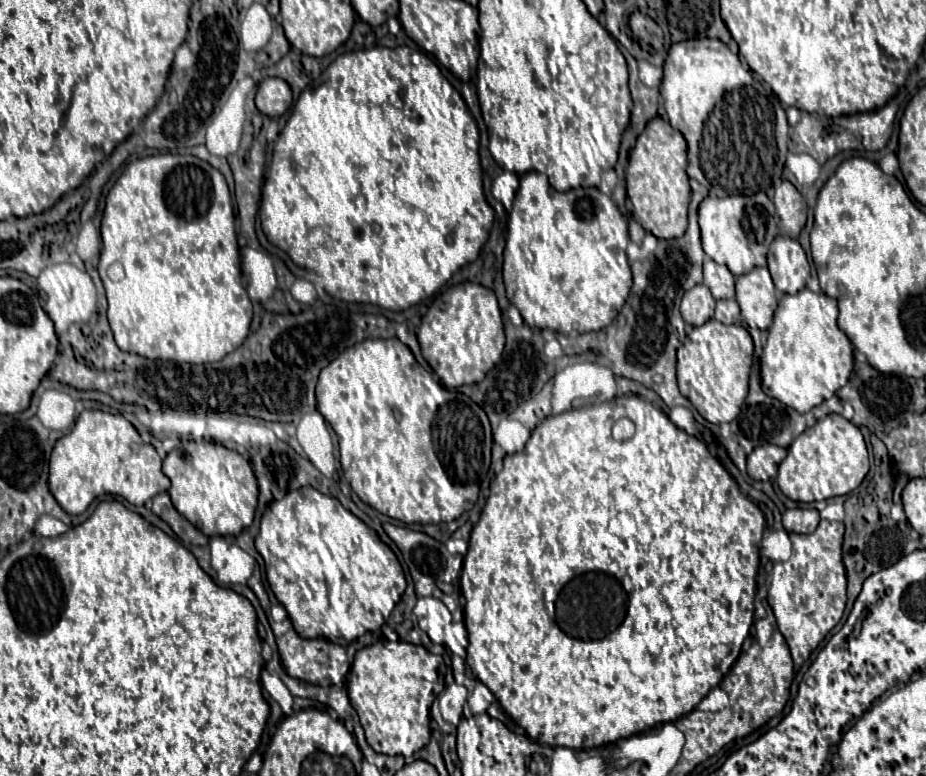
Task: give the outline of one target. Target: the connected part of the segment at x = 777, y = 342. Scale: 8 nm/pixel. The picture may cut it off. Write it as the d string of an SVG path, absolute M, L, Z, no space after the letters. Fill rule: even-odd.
M801 289L795 295L783 295L779 307L775 309L775 319L768 329L767 345L761 355L761 383L769 397L779 399L781 403L807 413L809 409L821 405L821 401L835 395L841 389L851 371L853 371L853 345L845 333L837 327L837 301L825 293L813 293L811 289Z

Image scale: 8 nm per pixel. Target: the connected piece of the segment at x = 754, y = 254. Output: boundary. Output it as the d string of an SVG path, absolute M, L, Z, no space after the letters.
M709 195L699 205L699 227L701 227L703 251L713 261L727 265L735 277L749 273L753 267L767 265L767 259L765 259L767 245L747 239L747 235L741 227L743 213L745 213L745 196L743 195L731 195L731 197L723 197L723 199Z

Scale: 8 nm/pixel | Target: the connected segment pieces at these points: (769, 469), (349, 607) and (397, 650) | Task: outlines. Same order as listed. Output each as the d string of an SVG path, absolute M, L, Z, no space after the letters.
M761 445L747 455L747 473L755 481L773 481L779 463L785 459L787 449L779 445Z
M313 487L287 493L281 501L273 501L265 509L255 547L265 561L271 591L287 609L301 637L325 637L347 647L357 637L379 629L389 619L407 585L395 553L379 541L375 531L347 511L335 497L323 495Z
M379 641L369 647L363 647L355 655L353 669L350 669L347 681L347 693L351 707L357 711L361 725L367 735L367 743L385 755L403 755L411 757L415 751L425 747L431 737L429 729L429 709L433 699L443 691L445 683L445 663L441 655L433 655L421 645L405 643L405 641Z

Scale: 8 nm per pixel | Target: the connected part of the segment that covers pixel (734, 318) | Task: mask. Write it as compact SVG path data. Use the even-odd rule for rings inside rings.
M733 299L717 301L715 319L721 321L721 323L739 323L741 321L741 311L739 311L737 301L733 301Z

